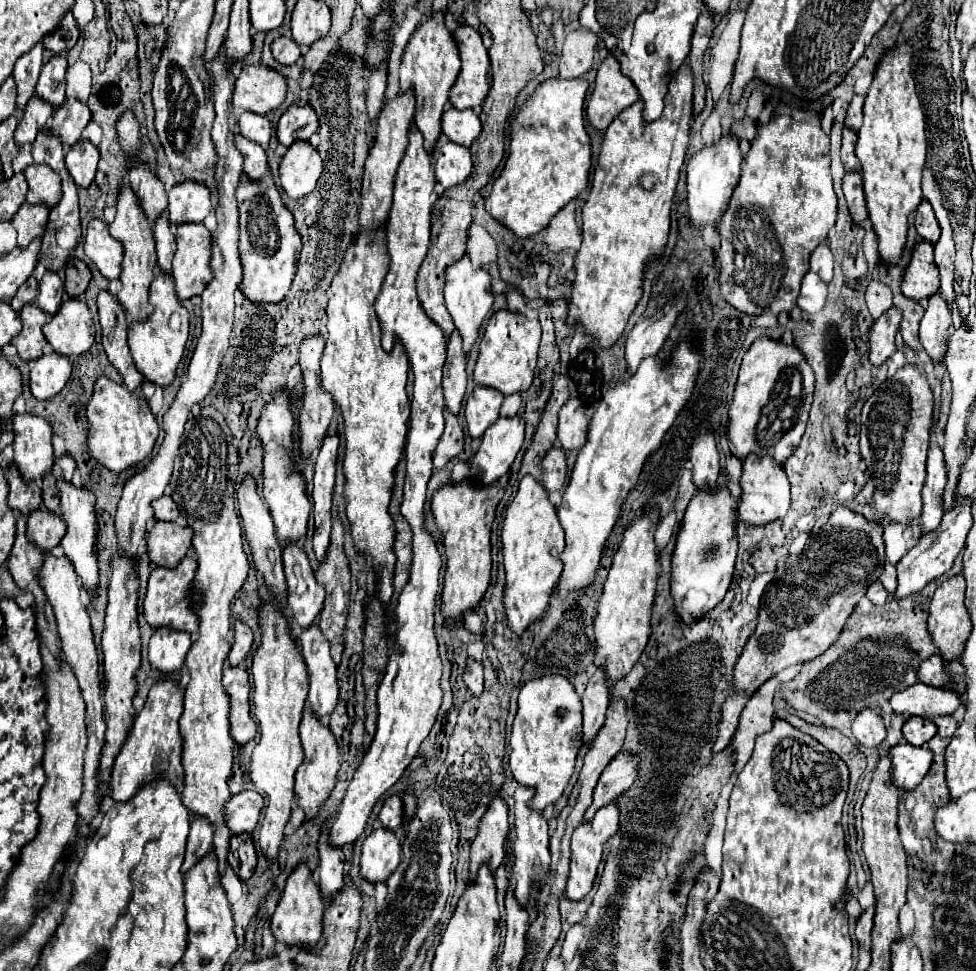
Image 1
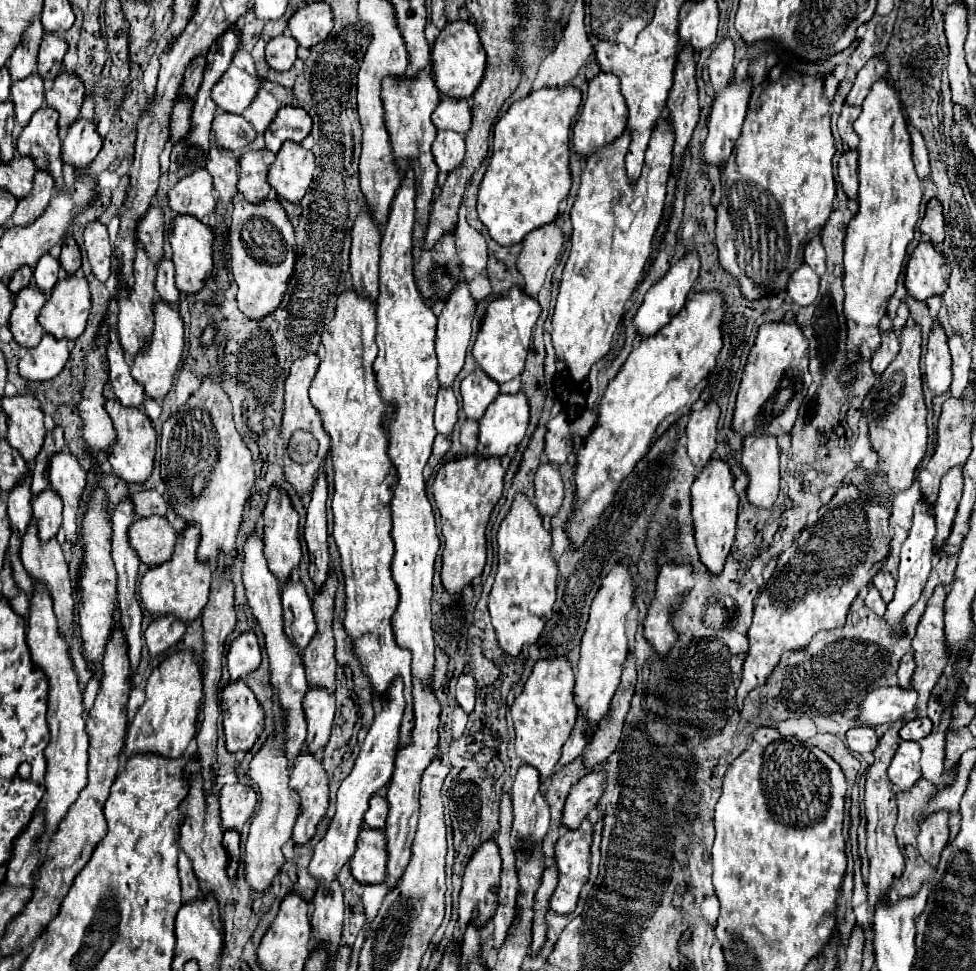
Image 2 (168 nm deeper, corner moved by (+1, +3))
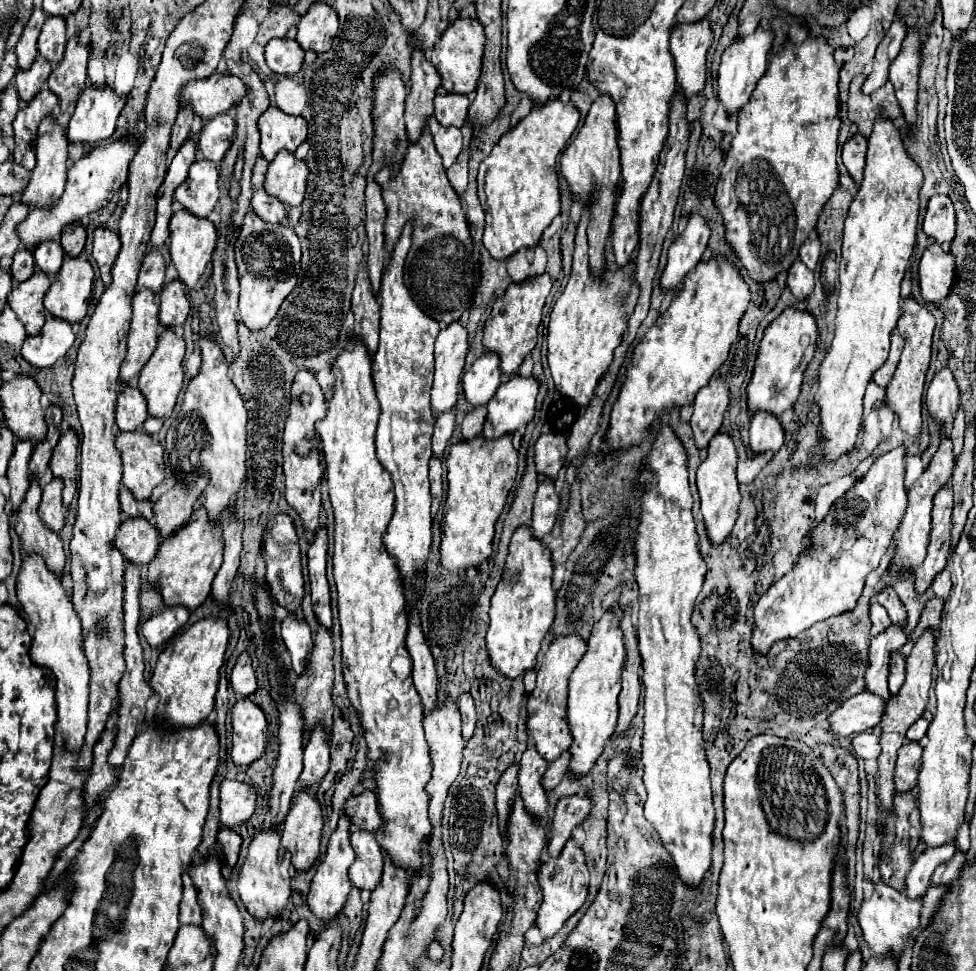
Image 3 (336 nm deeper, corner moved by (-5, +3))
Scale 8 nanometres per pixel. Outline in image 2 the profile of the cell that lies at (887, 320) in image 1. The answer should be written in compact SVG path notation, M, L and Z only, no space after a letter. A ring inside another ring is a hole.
M888 315L880 321L880 329L882 329L882 345L880 345L878 351L874 351L874 355L872 355L872 371L874 371L876 375L880 375L880 373L894 361L894 357L896 357L898 351L900 351L898 337L896 337L894 331L892 331L892 319L890 319Z

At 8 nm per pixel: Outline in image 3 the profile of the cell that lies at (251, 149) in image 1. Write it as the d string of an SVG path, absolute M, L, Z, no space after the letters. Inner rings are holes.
M256 189L252 197L252 209L248 211L236 239L236 265L240 277L240 321L256 331L264 329L278 313L282 301L292 293L296 273L300 271L300 241L292 227L280 223L286 219L284 205L264 189Z

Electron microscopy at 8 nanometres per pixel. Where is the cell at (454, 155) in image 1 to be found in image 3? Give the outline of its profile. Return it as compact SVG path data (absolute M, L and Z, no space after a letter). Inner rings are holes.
M440 127L434 133L434 143L438 153L442 155L444 167L452 167L452 163L458 159L462 151L462 133L458 127Z

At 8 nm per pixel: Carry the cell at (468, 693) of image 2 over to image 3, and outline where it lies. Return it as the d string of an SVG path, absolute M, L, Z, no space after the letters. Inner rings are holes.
M462 693L458 707L460 707L460 713L462 713L462 737L470 739L470 735L474 733L474 727L476 727L476 707L474 707L472 695Z

